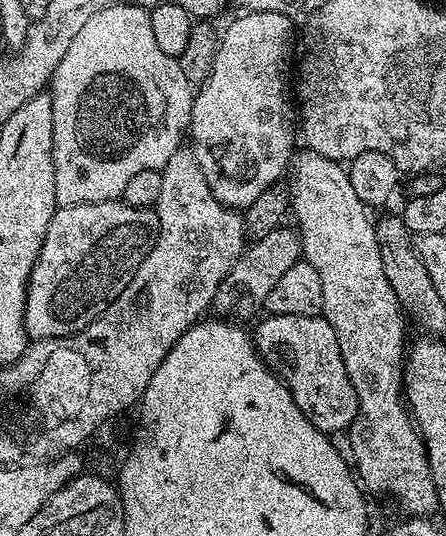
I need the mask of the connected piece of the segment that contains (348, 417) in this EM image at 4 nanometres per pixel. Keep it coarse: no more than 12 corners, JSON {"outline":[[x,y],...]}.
{"outline":[[269,314],[255,345],[324,434],[348,431],[355,388],[323,316]]}

